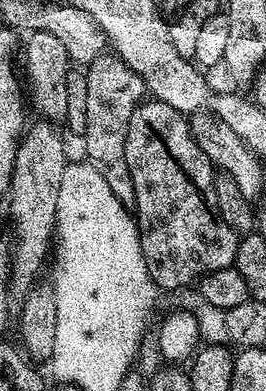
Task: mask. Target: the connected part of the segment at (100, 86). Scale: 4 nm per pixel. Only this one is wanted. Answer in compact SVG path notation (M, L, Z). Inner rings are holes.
M102 57L84 72L86 131L83 136L88 162L97 167L111 187L115 197L127 209L133 207L135 193L131 173L125 160L127 125L131 125L131 113L140 107L146 98L145 82L118 57Z

